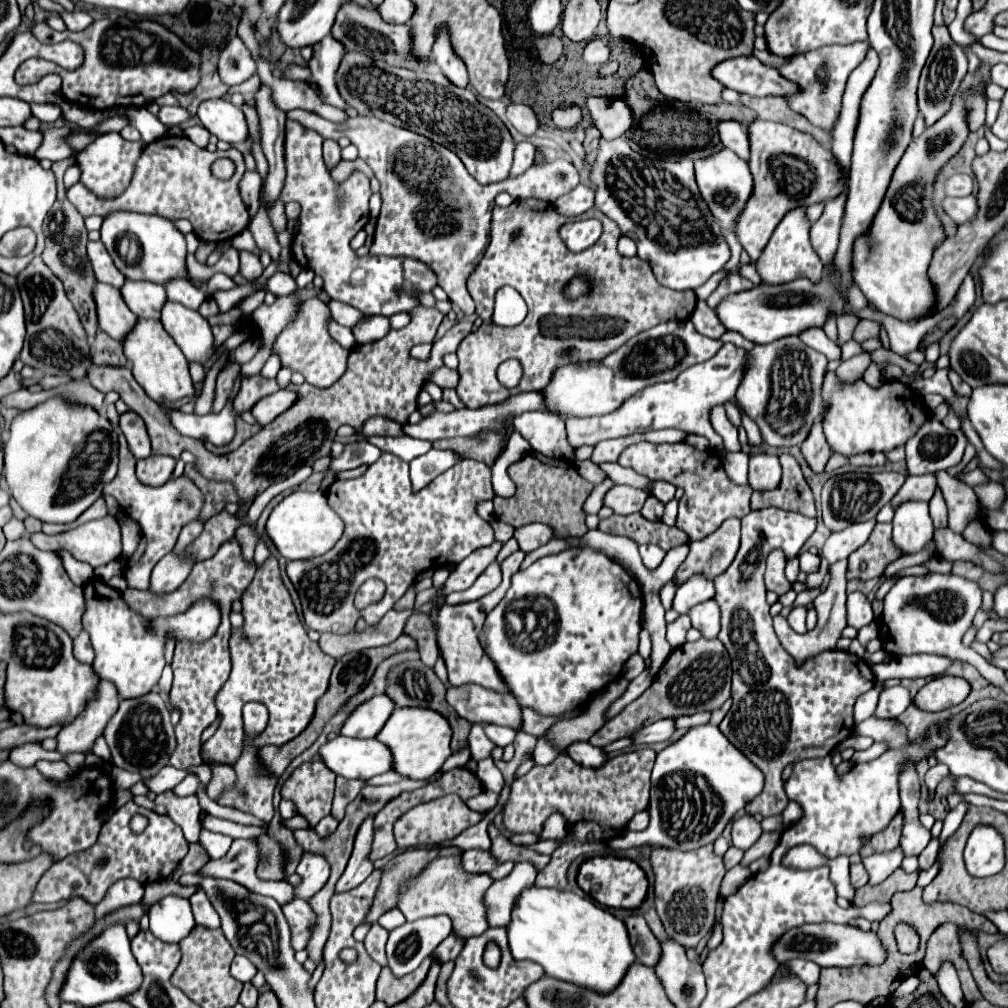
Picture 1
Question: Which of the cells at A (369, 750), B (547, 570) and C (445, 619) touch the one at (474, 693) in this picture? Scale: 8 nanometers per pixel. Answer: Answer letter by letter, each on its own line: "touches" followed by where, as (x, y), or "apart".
A: apart
B: touches (517, 700)
C: touches (482, 687)

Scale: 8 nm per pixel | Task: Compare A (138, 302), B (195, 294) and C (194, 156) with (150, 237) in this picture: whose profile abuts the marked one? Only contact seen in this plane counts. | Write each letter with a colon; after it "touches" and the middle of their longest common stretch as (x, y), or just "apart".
A: touches (146, 281)
B: touches (175, 279)
C: touches (140, 213)

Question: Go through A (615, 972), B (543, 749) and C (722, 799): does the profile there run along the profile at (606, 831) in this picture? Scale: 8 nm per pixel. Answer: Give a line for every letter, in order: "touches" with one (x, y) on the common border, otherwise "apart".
A: touches (550, 888)
B: touches (548, 763)
C: touches (649, 780)

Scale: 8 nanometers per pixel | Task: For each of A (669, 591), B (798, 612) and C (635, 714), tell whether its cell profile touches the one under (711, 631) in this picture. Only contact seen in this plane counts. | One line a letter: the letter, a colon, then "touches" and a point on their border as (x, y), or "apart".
A: apart
B: apart
C: touches (708, 638)

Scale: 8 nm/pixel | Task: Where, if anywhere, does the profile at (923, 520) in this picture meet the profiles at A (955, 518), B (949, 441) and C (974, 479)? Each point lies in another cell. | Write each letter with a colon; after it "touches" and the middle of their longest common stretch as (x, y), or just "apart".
A: apart
B: apart
C: apart

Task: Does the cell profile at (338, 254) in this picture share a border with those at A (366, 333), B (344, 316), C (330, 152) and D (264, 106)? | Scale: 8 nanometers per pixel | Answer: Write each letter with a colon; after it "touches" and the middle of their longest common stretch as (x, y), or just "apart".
A: touches (376, 313)
B: touches (349, 304)
C: touches (323, 157)
D: touches (283, 158)

